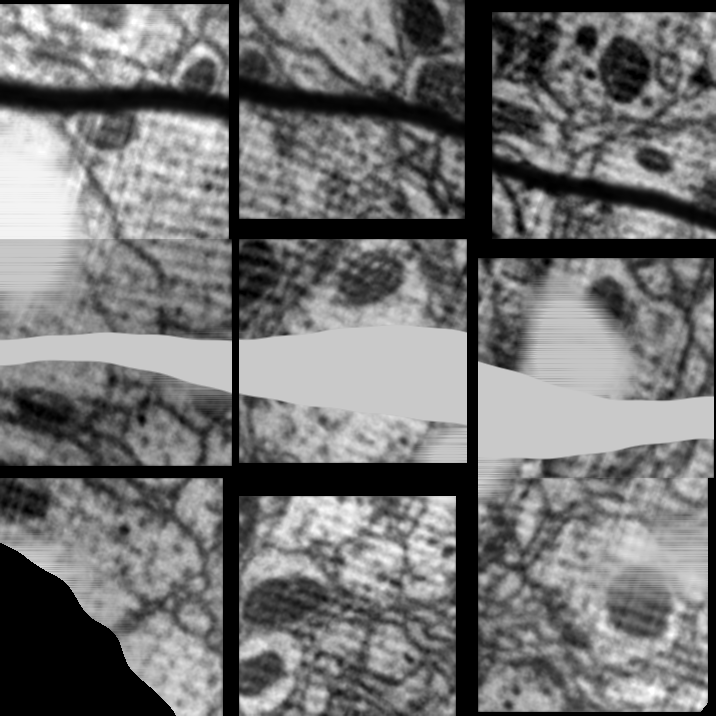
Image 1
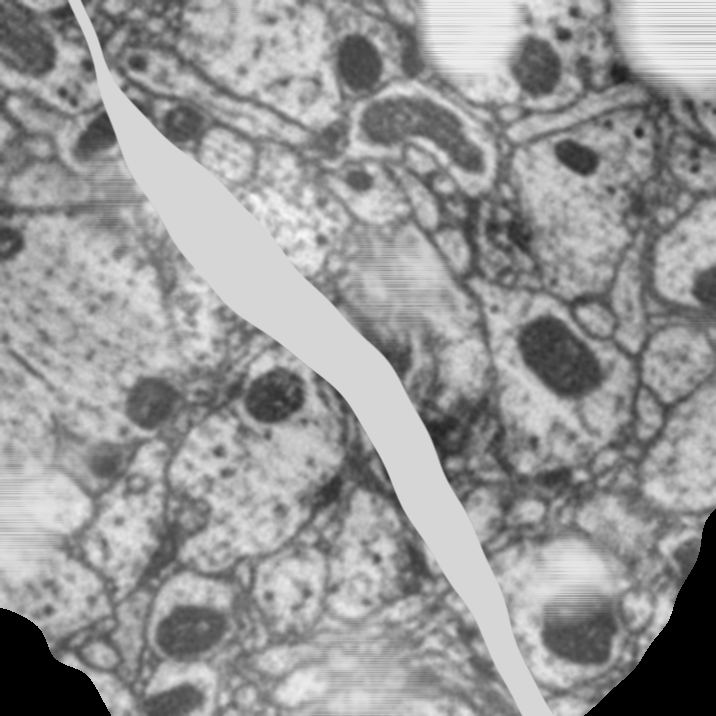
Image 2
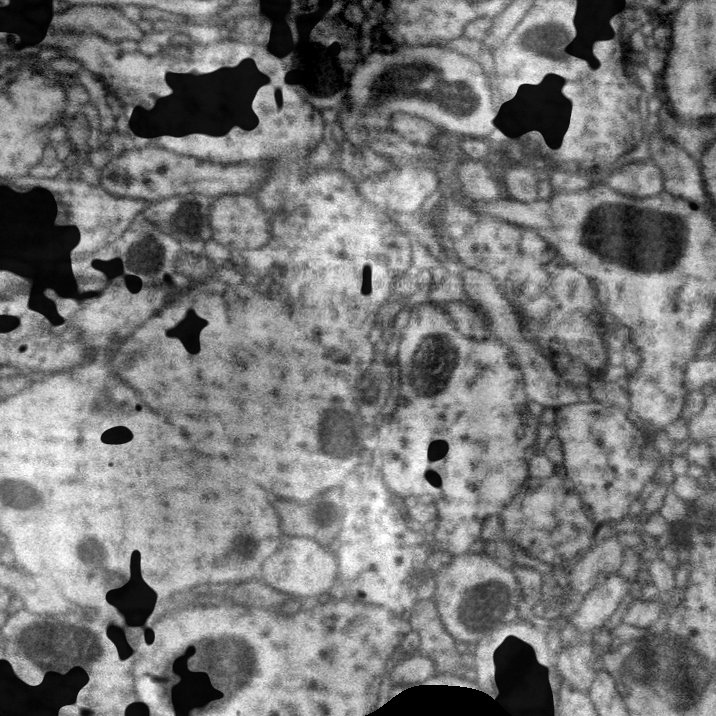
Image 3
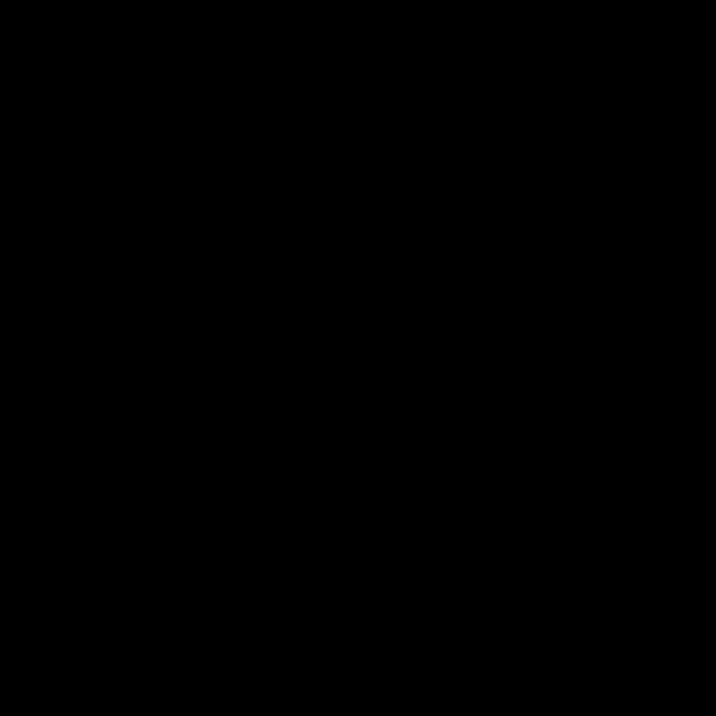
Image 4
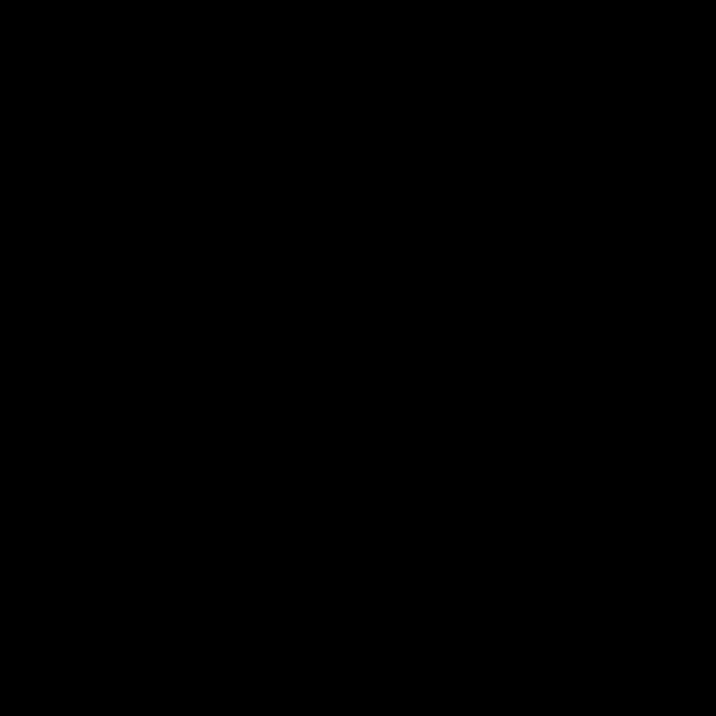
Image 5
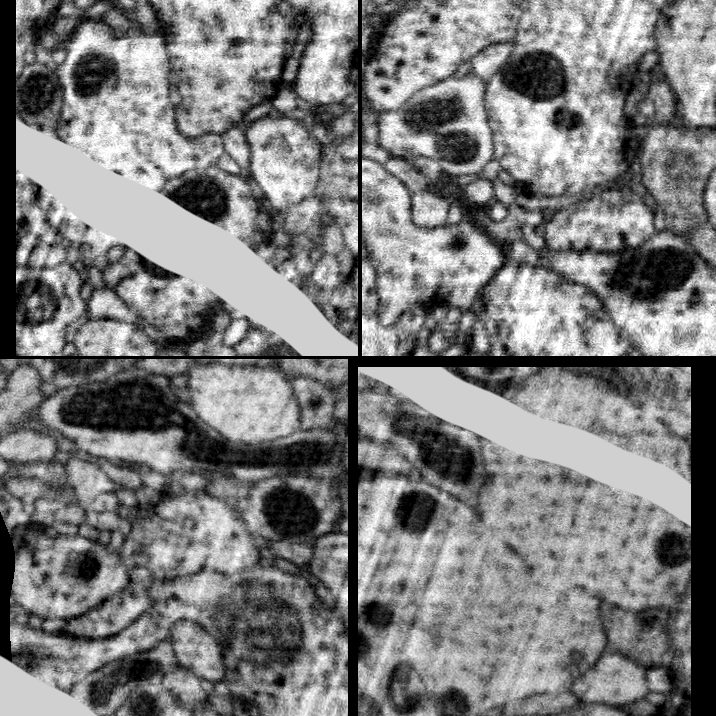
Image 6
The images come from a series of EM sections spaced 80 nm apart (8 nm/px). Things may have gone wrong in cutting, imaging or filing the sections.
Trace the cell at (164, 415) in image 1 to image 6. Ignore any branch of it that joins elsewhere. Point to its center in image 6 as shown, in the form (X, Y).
(615, 680)

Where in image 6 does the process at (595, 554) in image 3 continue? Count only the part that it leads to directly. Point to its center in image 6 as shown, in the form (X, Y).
(301, 217)

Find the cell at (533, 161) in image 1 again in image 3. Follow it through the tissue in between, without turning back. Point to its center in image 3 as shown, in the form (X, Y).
(431, 82)

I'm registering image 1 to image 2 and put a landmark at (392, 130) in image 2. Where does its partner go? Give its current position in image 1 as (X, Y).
(450, 98)

